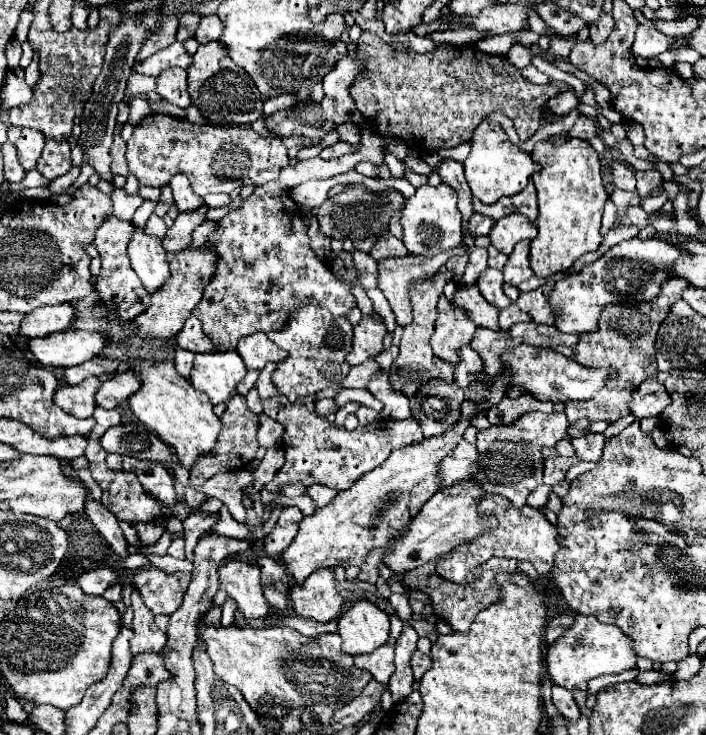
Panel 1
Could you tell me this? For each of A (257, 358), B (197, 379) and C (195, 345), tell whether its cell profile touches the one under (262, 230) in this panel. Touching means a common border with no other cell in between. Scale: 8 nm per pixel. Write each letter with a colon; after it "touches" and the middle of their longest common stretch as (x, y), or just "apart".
A: touches (249, 335)
B: touches (225, 350)
C: touches (203, 331)

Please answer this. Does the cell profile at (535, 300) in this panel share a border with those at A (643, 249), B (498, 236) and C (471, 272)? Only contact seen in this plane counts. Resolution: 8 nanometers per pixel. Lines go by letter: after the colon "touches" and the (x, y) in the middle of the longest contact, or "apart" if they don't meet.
A: touches (550, 304)
B: apart
C: apart

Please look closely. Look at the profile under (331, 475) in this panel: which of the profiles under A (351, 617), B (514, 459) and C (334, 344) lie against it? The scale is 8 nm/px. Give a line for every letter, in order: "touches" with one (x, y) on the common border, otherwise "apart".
A: apart
B: apart
C: touches (283, 394)

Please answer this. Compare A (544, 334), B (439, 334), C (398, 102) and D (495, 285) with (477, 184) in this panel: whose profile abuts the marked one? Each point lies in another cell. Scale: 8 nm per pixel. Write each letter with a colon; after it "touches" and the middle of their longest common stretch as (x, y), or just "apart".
A: apart
B: apart
C: touches (472, 131)
D: apart

